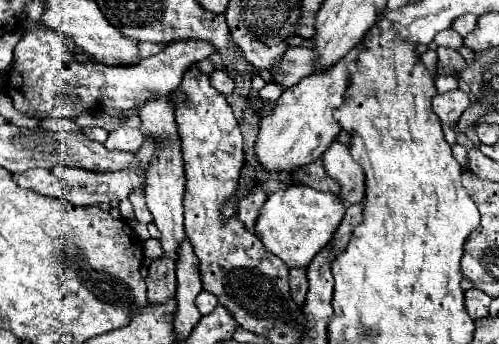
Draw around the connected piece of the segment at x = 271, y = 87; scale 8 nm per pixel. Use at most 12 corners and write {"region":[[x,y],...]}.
{"region":[[267,82],[259,91],[263,100],[276,101],[285,89]]}

